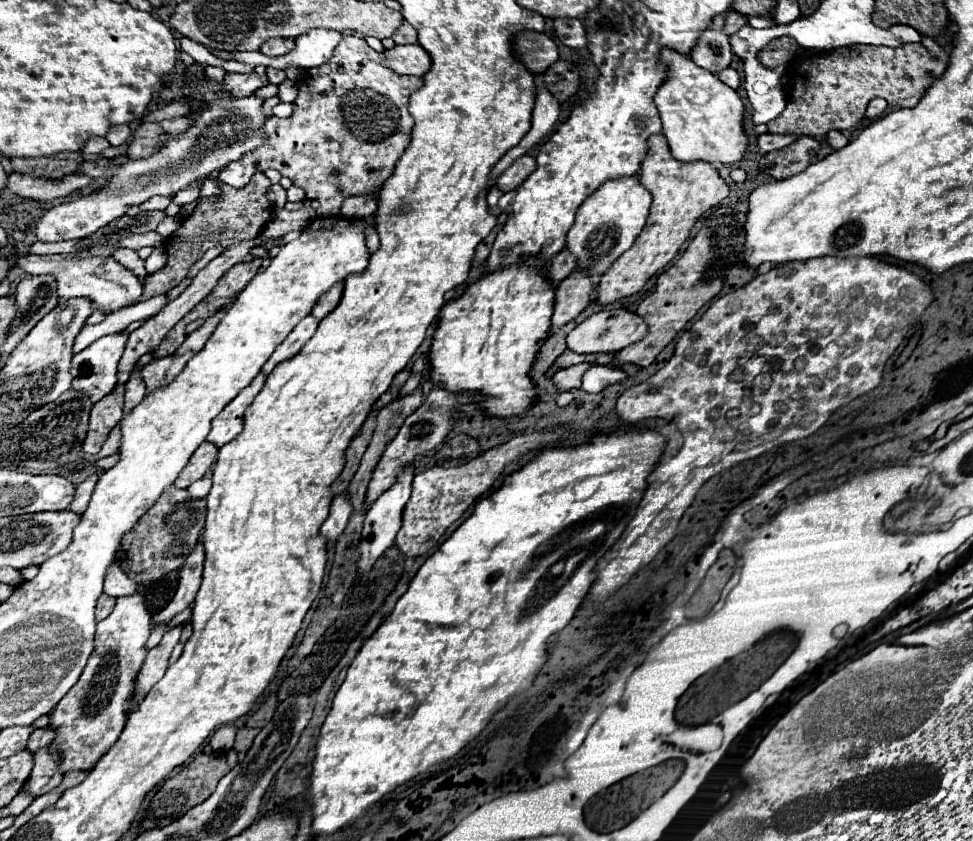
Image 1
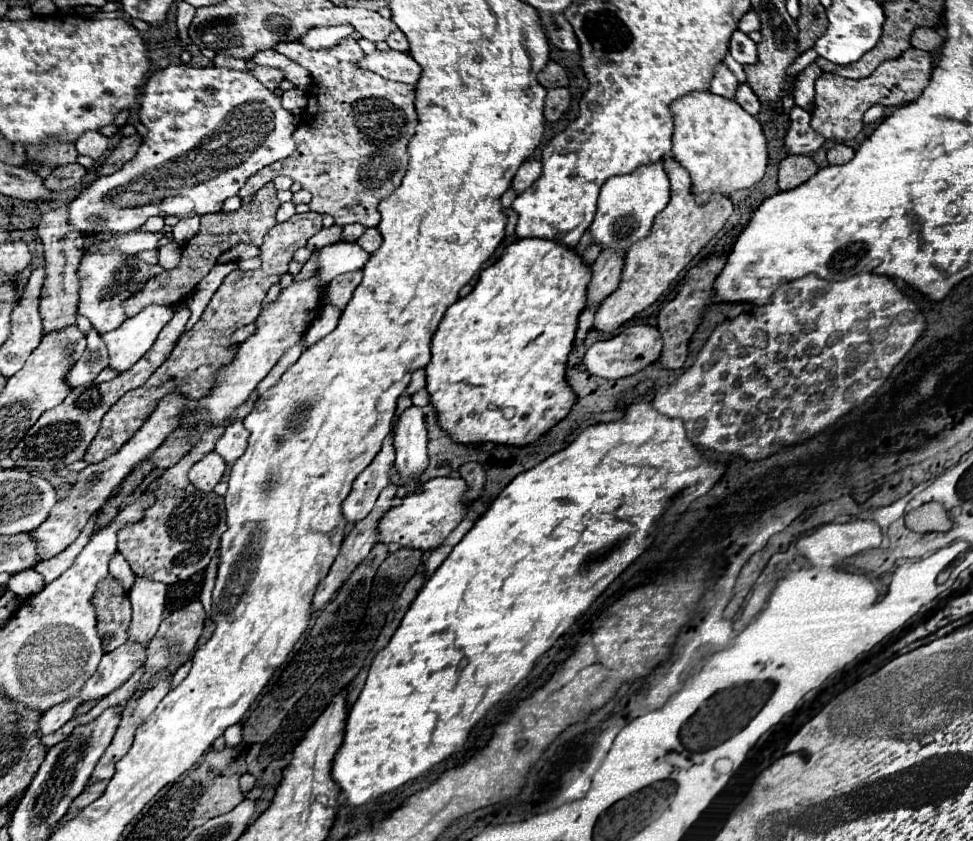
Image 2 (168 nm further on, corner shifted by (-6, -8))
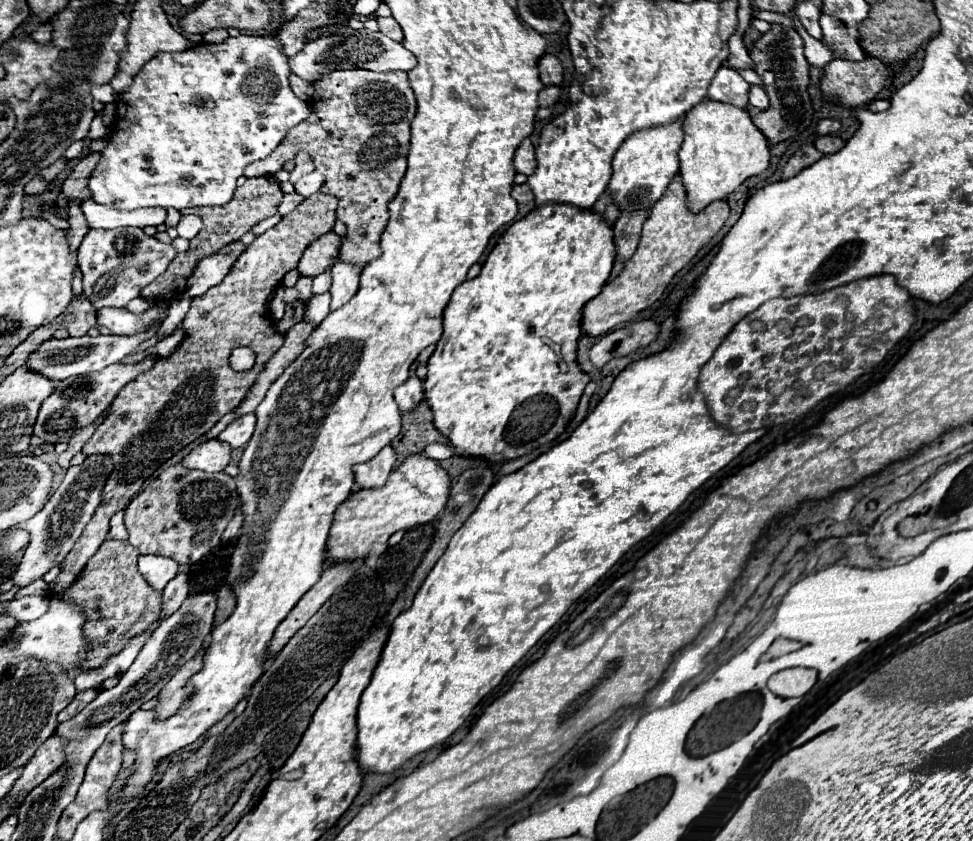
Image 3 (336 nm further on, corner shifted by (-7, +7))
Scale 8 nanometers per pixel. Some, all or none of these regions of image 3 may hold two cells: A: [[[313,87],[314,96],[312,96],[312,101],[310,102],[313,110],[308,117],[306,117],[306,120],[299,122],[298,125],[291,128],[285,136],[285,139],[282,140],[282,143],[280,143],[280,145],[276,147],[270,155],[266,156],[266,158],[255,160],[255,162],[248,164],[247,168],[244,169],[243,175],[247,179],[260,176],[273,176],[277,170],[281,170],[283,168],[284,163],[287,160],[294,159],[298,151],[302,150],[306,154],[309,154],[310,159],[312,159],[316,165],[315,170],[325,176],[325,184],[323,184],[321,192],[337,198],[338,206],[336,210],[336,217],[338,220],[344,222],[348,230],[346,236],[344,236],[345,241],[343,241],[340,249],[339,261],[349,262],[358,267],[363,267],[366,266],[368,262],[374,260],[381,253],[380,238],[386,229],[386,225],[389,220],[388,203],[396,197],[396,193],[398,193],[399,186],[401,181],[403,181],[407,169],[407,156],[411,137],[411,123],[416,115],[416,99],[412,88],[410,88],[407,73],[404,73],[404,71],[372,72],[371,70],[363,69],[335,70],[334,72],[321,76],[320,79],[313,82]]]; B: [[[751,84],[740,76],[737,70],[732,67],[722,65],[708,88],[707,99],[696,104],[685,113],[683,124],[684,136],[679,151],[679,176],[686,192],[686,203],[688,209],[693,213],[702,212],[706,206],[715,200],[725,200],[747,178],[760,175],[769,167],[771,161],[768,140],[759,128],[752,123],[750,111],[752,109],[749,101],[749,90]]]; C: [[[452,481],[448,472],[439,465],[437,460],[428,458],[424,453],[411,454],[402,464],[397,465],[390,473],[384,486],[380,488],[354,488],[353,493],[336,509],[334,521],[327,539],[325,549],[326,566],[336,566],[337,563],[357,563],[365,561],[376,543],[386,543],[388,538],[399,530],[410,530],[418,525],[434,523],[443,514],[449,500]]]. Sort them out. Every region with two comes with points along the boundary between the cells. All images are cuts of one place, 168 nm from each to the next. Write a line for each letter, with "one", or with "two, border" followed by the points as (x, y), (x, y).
A: one
B: two, border (707, 99), (730, 103), (749, 112)
C: one

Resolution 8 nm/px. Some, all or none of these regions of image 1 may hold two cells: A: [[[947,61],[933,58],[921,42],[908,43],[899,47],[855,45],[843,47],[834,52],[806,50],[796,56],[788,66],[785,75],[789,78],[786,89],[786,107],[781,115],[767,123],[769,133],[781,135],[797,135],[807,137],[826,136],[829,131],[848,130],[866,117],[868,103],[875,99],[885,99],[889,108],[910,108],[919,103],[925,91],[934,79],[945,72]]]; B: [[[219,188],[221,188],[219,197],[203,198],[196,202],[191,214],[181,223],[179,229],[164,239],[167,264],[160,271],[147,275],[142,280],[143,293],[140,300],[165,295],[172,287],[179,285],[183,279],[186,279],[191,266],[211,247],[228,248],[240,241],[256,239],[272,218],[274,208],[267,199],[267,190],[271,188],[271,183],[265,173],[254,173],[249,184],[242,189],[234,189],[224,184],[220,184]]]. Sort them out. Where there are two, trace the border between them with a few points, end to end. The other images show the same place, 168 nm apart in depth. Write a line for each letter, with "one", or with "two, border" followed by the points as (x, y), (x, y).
A: one
B: one

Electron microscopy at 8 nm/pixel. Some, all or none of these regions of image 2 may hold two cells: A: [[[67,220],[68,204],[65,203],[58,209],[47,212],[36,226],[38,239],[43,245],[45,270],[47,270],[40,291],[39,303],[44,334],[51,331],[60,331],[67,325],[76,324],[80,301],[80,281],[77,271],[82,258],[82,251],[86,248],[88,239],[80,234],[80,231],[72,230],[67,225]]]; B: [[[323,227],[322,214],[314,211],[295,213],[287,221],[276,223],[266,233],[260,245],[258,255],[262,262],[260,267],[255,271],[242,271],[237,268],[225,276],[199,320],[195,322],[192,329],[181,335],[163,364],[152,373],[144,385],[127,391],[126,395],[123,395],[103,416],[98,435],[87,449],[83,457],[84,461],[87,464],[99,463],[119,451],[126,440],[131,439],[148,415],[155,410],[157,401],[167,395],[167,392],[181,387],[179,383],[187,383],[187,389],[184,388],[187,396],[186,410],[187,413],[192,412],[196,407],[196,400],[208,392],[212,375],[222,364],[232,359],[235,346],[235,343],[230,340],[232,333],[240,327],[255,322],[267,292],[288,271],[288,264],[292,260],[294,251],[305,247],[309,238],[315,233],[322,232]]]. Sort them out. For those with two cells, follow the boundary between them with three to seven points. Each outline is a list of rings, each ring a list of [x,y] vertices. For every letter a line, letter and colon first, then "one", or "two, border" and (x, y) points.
A: one
B: one

